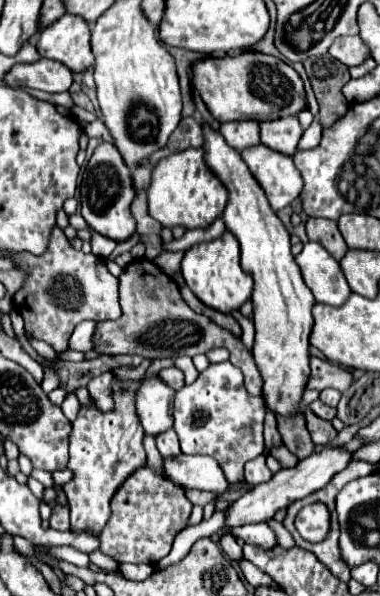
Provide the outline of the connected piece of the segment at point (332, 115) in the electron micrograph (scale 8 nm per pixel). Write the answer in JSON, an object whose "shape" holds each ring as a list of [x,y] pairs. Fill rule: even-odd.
{"shape":[[[328,53],[304,61],[304,69],[320,105],[320,123],[330,127],[348,109],[342,87],[350,81],[350,73]]]}

